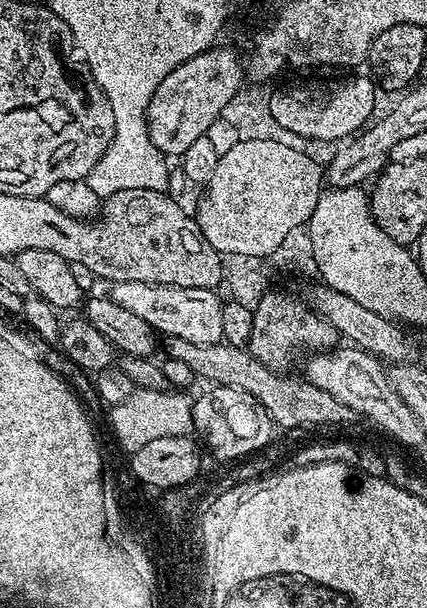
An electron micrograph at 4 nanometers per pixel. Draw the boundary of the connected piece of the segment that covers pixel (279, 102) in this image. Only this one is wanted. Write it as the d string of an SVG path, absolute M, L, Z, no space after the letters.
M357 74L346 75L349 76L346 80L333 80L330 84L301 84L290 92L277 92L267 100L267 107L283 130L291 130L292 133L314 142L344 141L362 131L374 115L372 112L375 85L372 79L365 74L353 75Z

